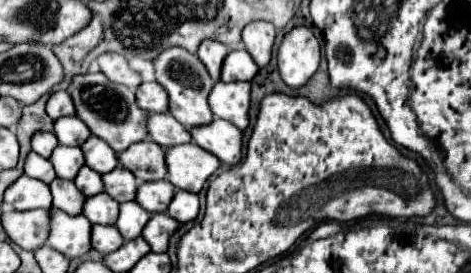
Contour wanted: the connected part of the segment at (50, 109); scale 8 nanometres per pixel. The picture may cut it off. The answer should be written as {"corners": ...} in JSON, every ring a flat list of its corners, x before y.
{"corners":[[67,91,53,93,47,101,47,113,49,113,51,119,75,115,75,105,73,105,73,99,69,97,69,93]]}

